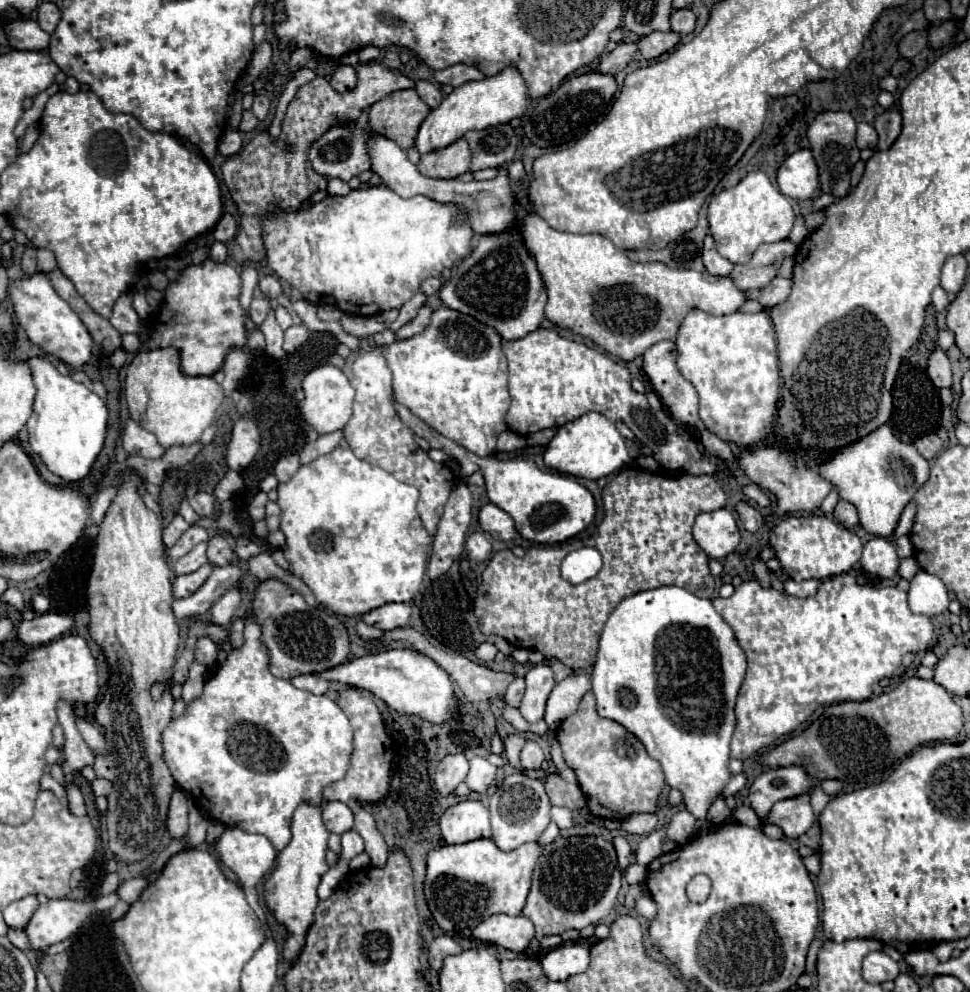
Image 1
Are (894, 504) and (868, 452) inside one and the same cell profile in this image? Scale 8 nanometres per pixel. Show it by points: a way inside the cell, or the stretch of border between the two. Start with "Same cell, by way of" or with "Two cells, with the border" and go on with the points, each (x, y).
Same cell, by way of (895, 503), (896, 496)

